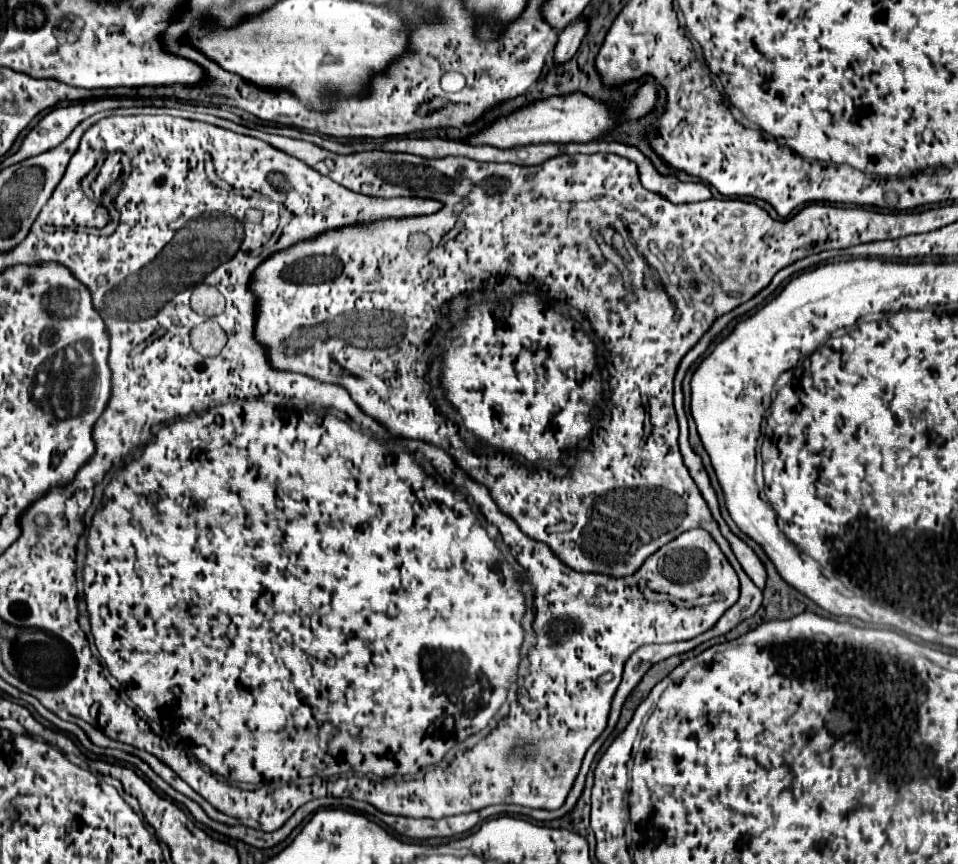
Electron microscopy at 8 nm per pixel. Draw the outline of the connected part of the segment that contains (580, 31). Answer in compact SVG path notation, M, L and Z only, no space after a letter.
M580 18L580 20L572 22L572 26L568 26L568 30L562 30L560 32L558 44L554 48L554 64L556 66L568 62L576 54L580 42L582 42L582 36L586 34L586 28L588 28L586 20Z

